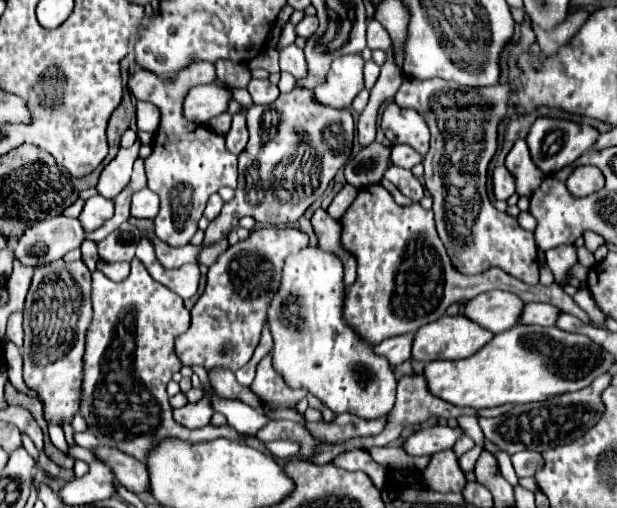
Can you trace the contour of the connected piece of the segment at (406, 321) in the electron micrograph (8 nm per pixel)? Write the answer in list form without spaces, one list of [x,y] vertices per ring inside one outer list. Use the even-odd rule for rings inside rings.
[[[380,183],[360,189],[356,201],[340,223],[342,245],[358,259],[358,277],[354,285],[346,289],[344,317],[370,343],[378,345],[390,335],[418,331],[422,325],[440,319],[446,313],[446,307],[454,301],[468,301],[492,289],[516,293],[520,299],[526,299],[526,303],[554,303],[556,307],[562,307],[564,313],[578,315],[582,321],[590,323],[588,315],[556,281],[552,285],[526,285],[496,267],[470,277],[458,273],[436,233],[434,213],[426,211],[420,203],[412,203],[408,207],[398,205]]]

